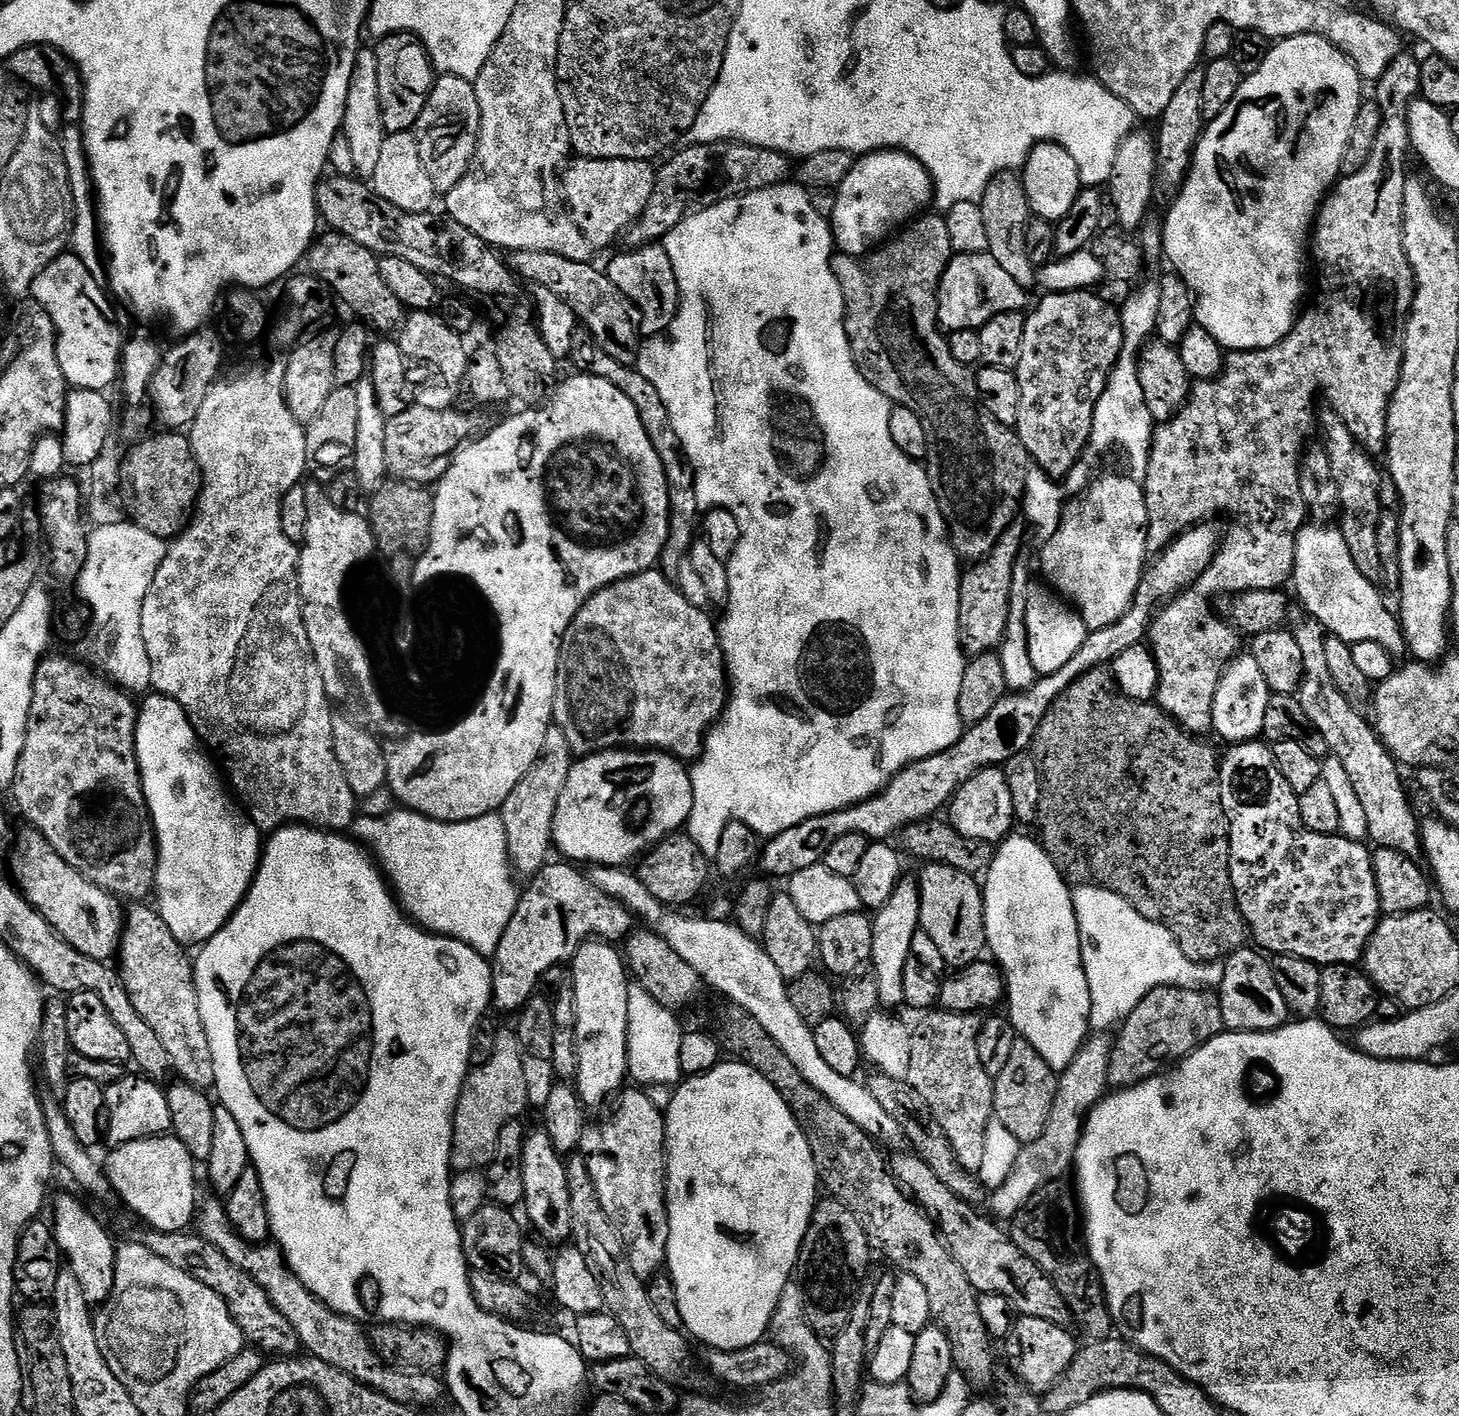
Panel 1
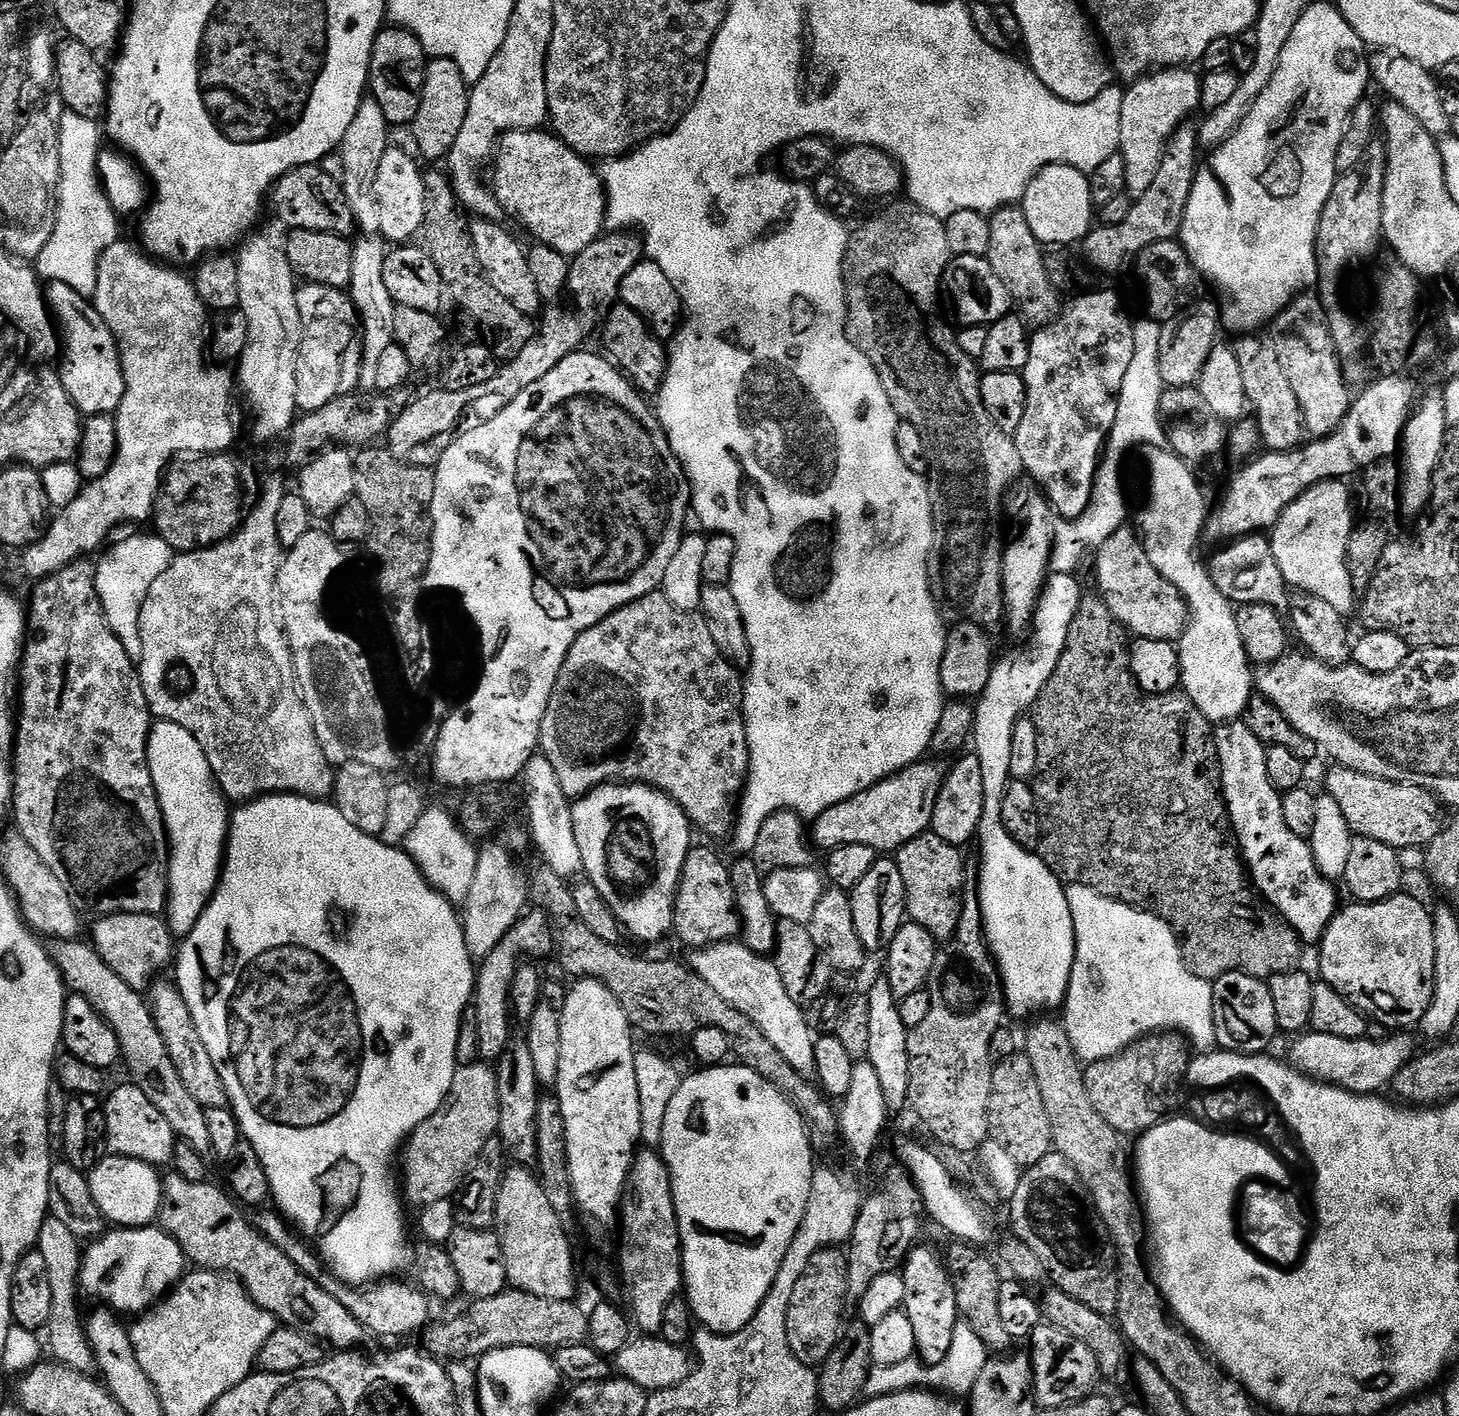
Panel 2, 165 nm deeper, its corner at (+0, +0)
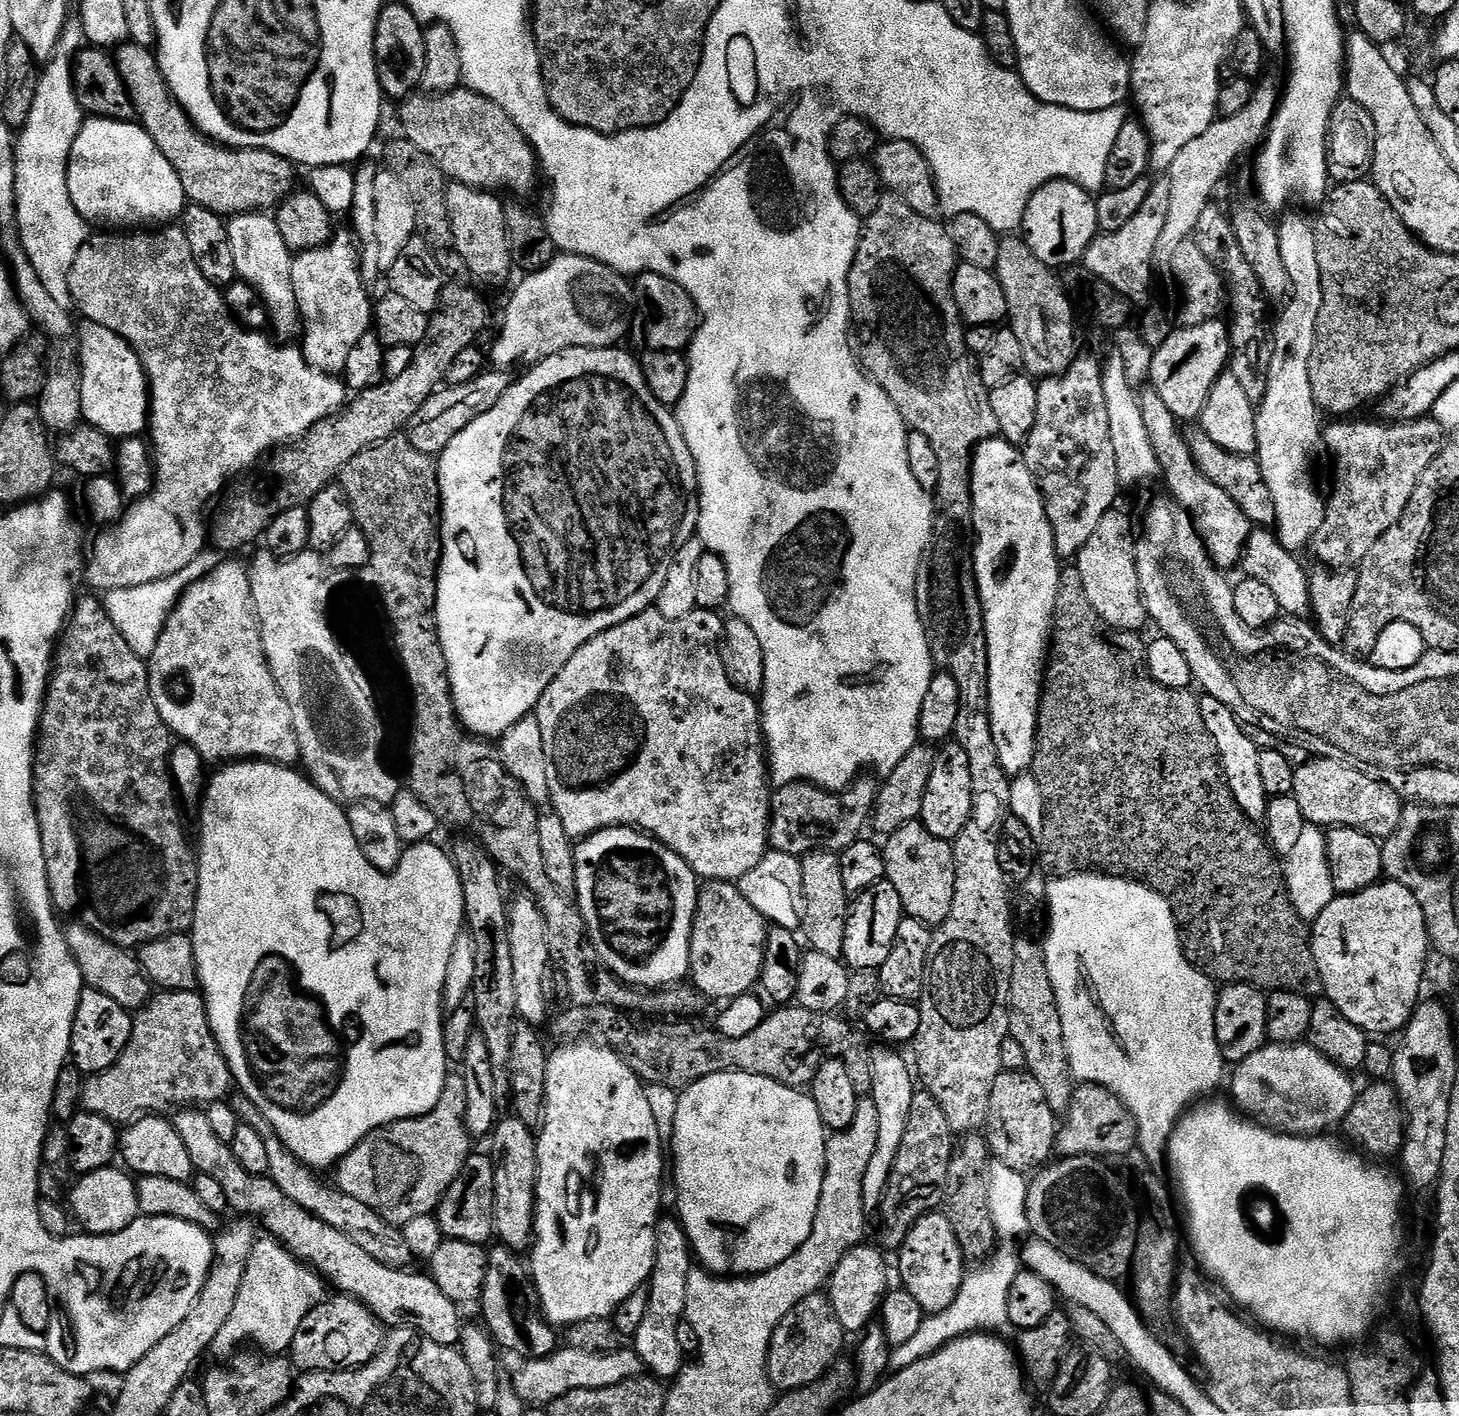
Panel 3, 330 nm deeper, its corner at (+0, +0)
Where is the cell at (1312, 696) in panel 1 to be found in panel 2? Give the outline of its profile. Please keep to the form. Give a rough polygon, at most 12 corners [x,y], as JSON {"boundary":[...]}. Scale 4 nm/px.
{"boundary":[[1271,539],[1225,543],[1206,564],[1236,606],[1287,613],[1290,589]]}

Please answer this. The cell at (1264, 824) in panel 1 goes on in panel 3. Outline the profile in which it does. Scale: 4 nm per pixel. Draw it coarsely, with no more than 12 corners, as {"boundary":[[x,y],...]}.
{"boundary":[[1200,696],[1224,781],[1249,820],[1265,819],[1270,797],[1261,749],[1218,698]]}

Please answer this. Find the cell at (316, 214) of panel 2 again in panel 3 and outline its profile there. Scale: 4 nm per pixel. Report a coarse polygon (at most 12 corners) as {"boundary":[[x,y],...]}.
{"boundary":[[157,53],[116,69],[136,120],[191,203],[222,218],[275,209],[293,161],[210,142],[172,97]]}

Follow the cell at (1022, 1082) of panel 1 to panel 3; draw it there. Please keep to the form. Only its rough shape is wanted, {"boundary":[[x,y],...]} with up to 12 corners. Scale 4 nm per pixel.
{"boundary":[[1001,1070],[986,1139],[1035,1173],[1056,1152],[1058,1114],[1026,1070]]}

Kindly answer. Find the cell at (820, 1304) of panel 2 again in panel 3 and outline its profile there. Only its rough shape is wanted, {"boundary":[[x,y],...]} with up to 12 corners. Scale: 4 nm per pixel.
{"boundary":[[823,1291],[772,1331],[773,1389],[810,1386],[846,1333]]}

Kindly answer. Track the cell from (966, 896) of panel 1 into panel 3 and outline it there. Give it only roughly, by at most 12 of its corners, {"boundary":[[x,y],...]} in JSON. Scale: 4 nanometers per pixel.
{"boundary":[[911,820],[883,841],[905,917],[929,926],[954,906],[952,844]]}

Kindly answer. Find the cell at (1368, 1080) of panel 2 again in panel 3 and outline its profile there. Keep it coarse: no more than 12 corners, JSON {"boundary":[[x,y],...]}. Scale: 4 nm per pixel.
{"boundary":[[1307,1042],[1231,1073],[1235,1107],[1277,1132],[1339,1125],[1358,1087]]}

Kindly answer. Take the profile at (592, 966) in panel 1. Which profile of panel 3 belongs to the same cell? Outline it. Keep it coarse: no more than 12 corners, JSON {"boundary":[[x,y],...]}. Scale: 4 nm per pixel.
{"boundary":[[603,1042],[548,1056],[530,1277],[553,1326],[652,1279],[666,1148]]}

